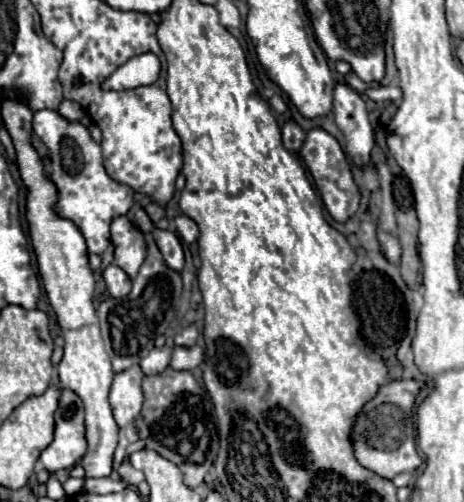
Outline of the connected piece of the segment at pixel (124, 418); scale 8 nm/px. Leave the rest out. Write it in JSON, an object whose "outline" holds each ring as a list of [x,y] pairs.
{"outline":[[[137,364],[127,368],[127,372],[117,372],[113,378],[109,404],[113,410],[113,418],[121,428],[131,424],[135,416],[141,412],[141,402],[143,402],[141,378],[143,372]]]}

